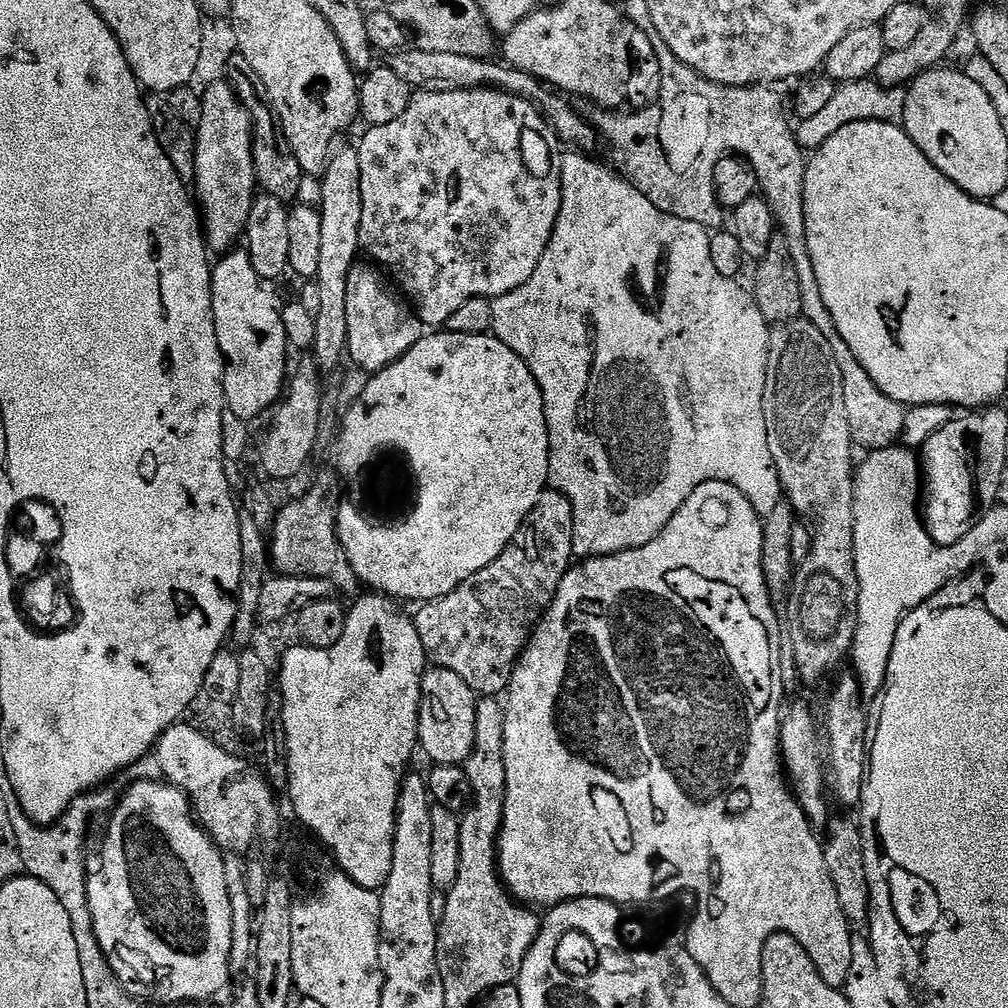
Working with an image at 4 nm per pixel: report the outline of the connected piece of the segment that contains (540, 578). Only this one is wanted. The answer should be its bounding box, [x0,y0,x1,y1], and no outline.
[415,515,572,697]

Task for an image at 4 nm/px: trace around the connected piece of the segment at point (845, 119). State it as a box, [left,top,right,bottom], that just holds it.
[794,77,907,152]

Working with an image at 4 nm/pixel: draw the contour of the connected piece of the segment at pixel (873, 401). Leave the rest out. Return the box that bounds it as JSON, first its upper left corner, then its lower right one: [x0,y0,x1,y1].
[832,339,905,452]

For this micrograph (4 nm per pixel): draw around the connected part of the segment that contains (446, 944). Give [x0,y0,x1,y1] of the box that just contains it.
[437,903,541,1002]

